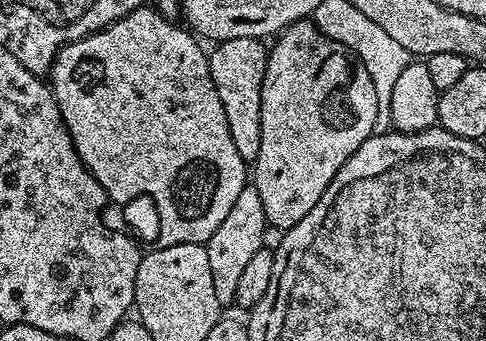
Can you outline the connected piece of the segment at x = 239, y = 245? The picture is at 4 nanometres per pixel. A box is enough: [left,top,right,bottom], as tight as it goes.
[205,186,267,306]

